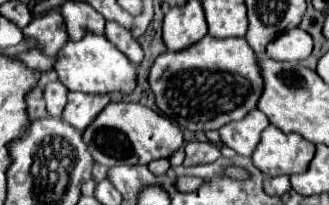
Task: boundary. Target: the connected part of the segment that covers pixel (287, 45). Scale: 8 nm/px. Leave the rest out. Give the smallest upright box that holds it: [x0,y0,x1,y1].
[267,28,313,62]

